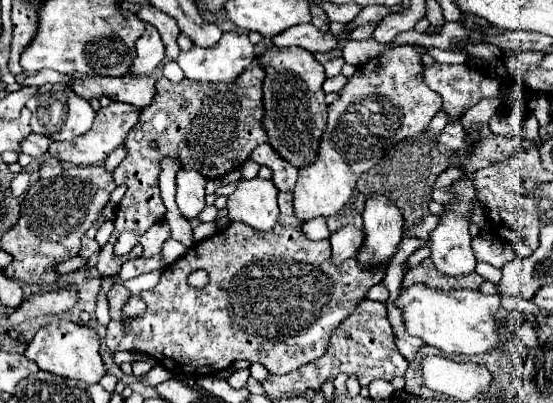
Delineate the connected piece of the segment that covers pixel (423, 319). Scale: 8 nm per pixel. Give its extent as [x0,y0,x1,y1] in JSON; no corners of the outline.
[394,284,524,354]

